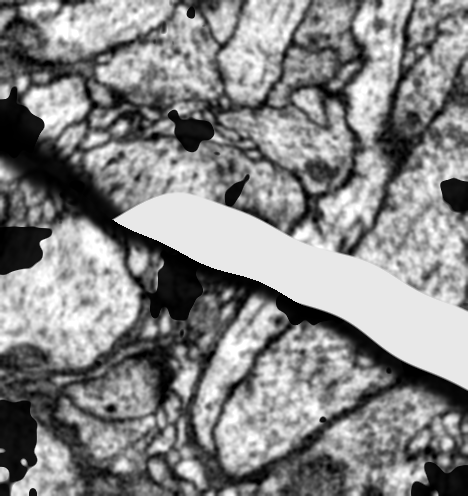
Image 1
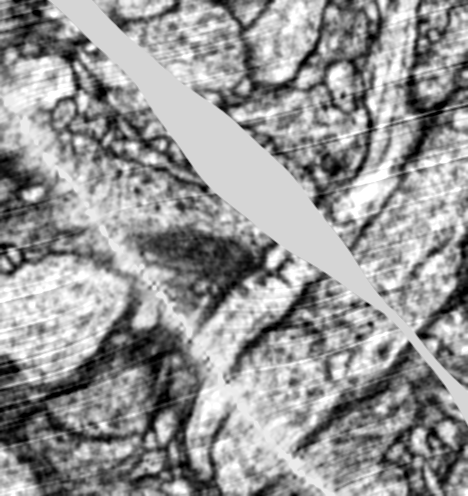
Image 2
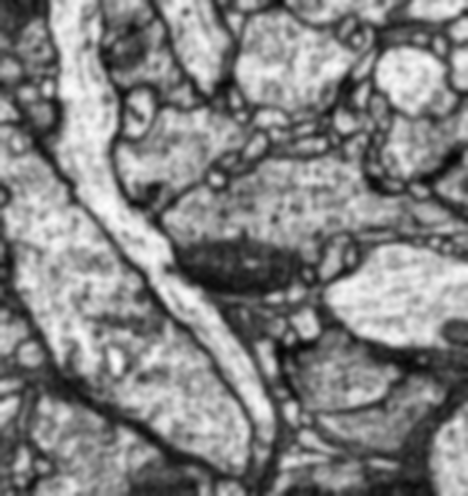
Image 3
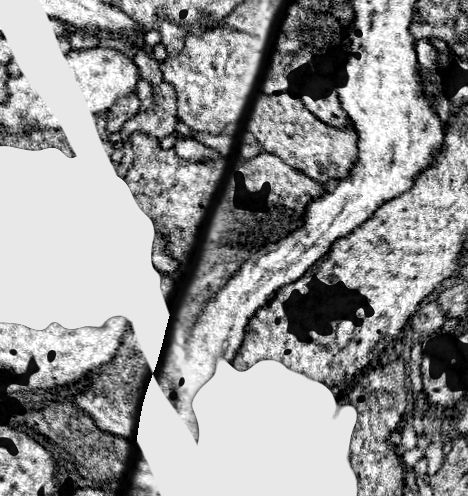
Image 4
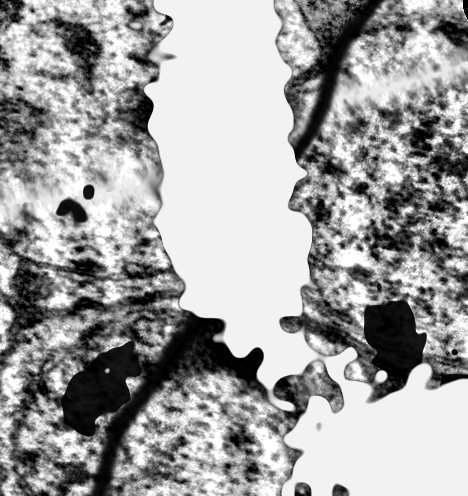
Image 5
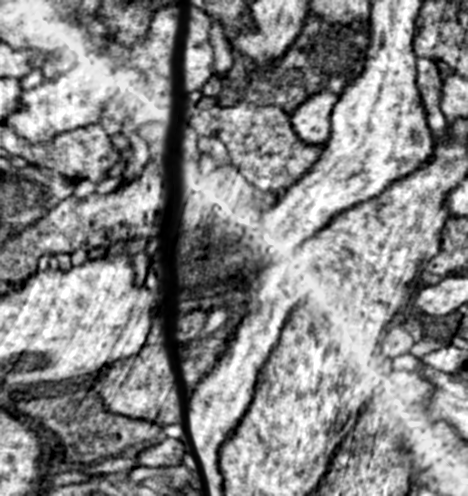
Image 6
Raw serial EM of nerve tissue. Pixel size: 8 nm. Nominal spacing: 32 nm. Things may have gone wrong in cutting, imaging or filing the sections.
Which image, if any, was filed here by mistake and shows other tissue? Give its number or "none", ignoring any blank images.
5

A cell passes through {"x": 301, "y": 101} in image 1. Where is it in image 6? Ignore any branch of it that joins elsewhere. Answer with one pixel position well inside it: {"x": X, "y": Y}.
{"x": 312, "y": 113}

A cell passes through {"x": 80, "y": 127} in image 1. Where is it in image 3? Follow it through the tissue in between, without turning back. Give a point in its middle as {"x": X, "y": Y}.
{"x": 381, "y": 113}

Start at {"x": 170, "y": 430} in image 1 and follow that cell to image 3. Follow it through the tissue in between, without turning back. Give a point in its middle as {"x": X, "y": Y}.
{"x": 310, "y": 440}

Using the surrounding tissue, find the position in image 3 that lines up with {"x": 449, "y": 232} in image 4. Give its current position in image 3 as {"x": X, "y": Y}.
{"x": 29, "y": 241}

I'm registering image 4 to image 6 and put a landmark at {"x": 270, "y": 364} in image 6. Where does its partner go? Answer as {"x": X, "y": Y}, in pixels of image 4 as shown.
{"x": 255, "y": 319}

